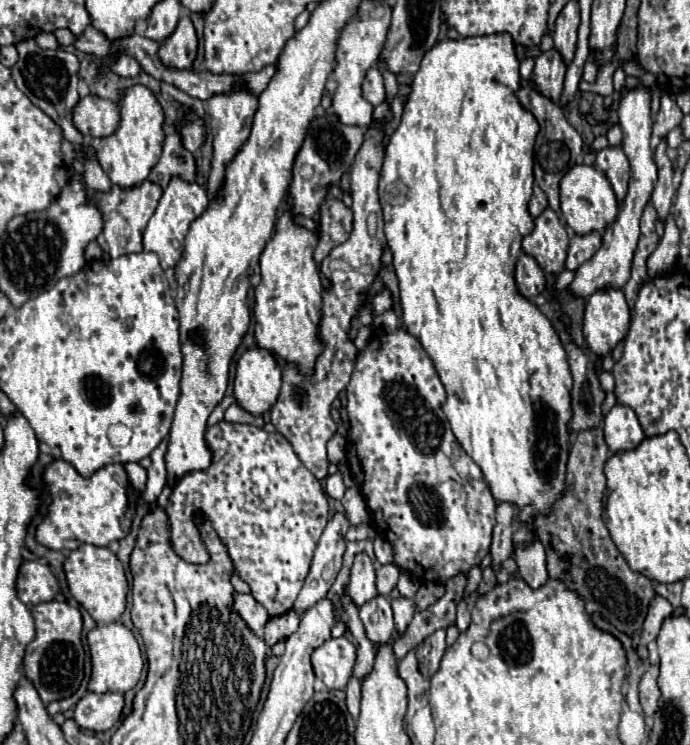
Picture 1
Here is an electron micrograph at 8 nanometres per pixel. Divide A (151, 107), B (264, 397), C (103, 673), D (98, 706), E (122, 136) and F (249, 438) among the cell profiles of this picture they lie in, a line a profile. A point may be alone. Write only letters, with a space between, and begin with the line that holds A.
A E
B
C
D
F

